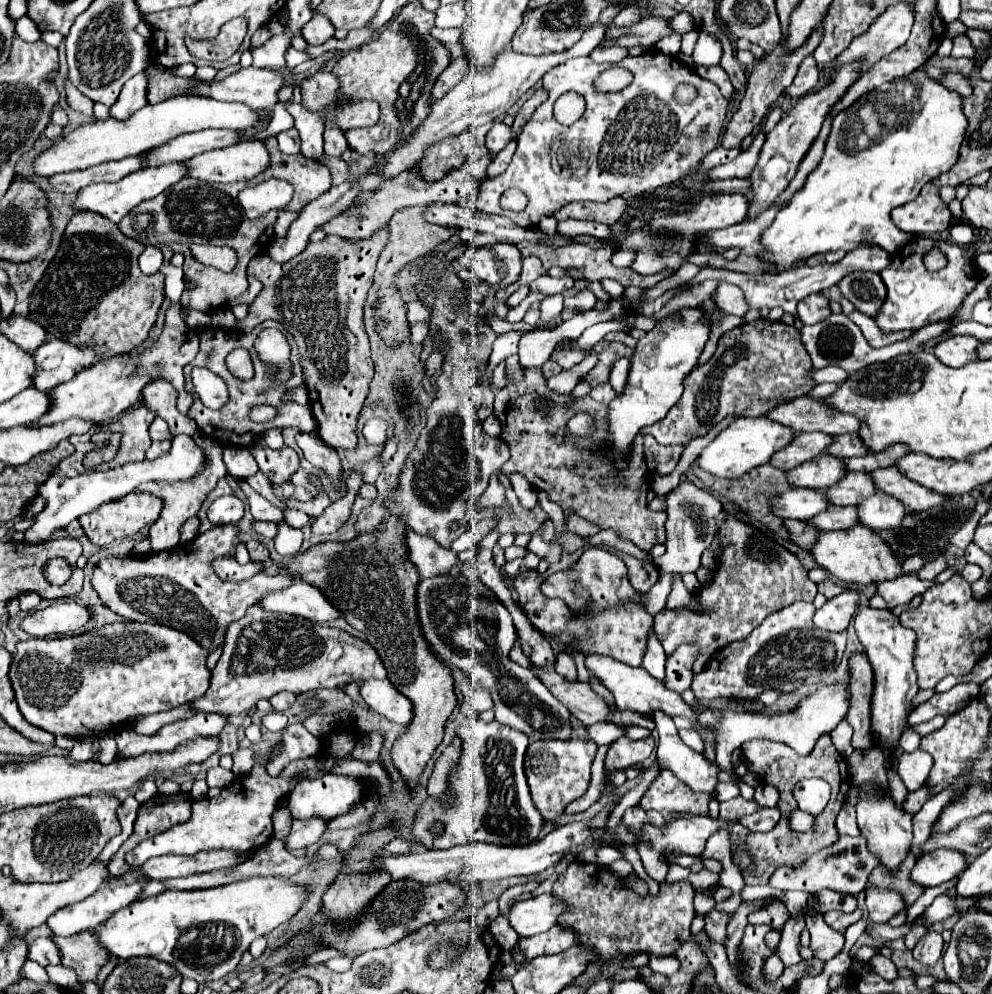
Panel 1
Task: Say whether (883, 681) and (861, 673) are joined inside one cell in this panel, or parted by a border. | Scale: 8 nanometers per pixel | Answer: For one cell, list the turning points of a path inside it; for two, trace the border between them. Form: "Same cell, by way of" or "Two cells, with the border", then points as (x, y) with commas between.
Two cells, with the border (864, 653), (865, 655), (867, 655), (868, 660), (870, 661), (874, 675), (873, 692), (871, 695), (871, 737), (874, 737), (875, 747)

